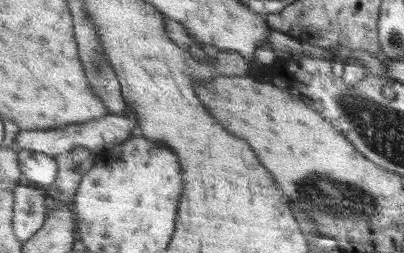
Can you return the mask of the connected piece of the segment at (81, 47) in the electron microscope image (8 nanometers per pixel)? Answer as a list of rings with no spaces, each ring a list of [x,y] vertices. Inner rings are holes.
[[[84,18],[74,28],[80,60],[84,64],[88,82],[94,86],[96,94],[104,100],[108,112],[124,114],[126,105],[120,94],[120,84],[116,80],[114,68],[106,62],[106,56],[102,52],[102,46],[98,44],[98,38],[94,34],[92,24]]]

